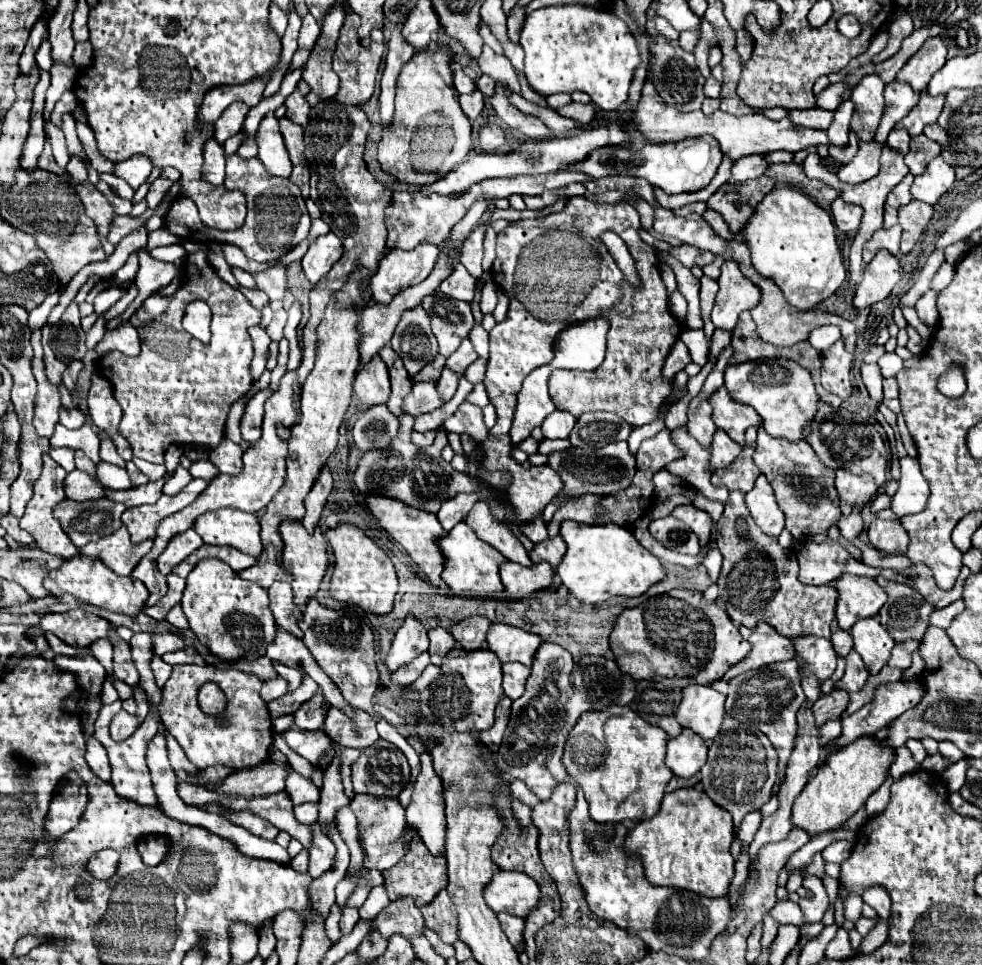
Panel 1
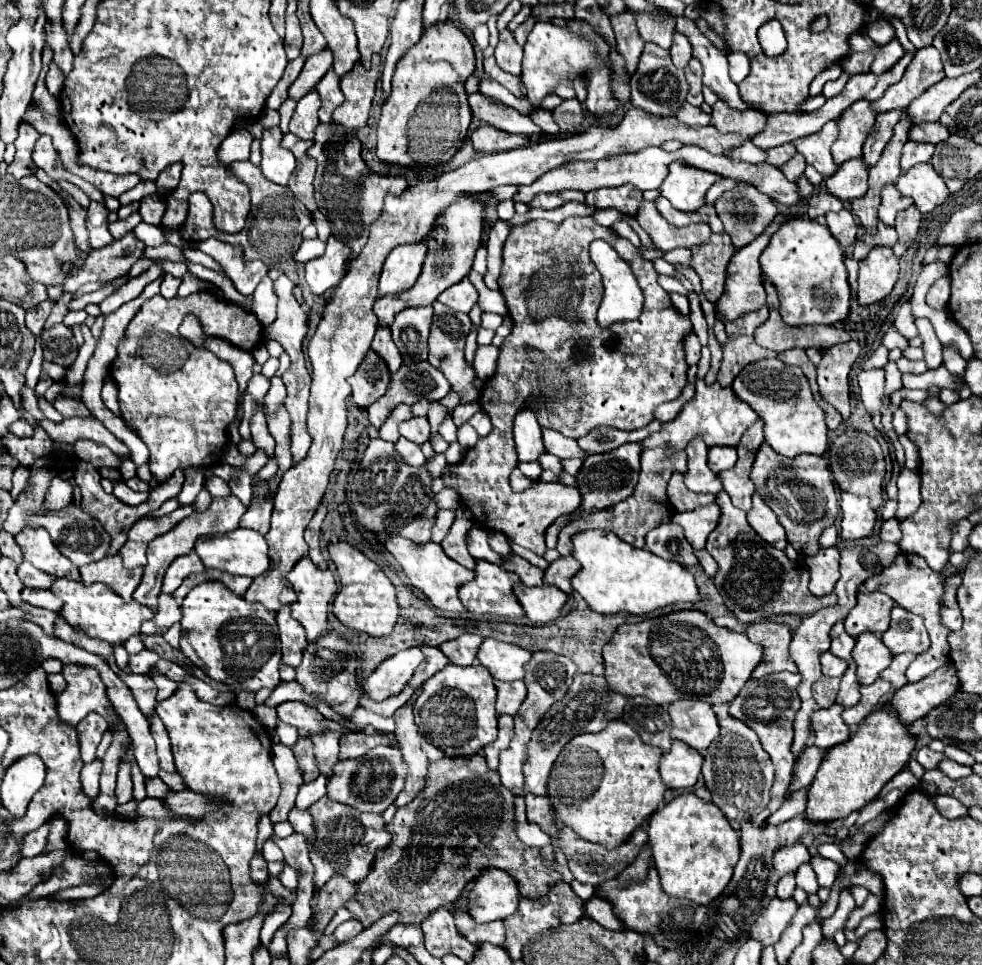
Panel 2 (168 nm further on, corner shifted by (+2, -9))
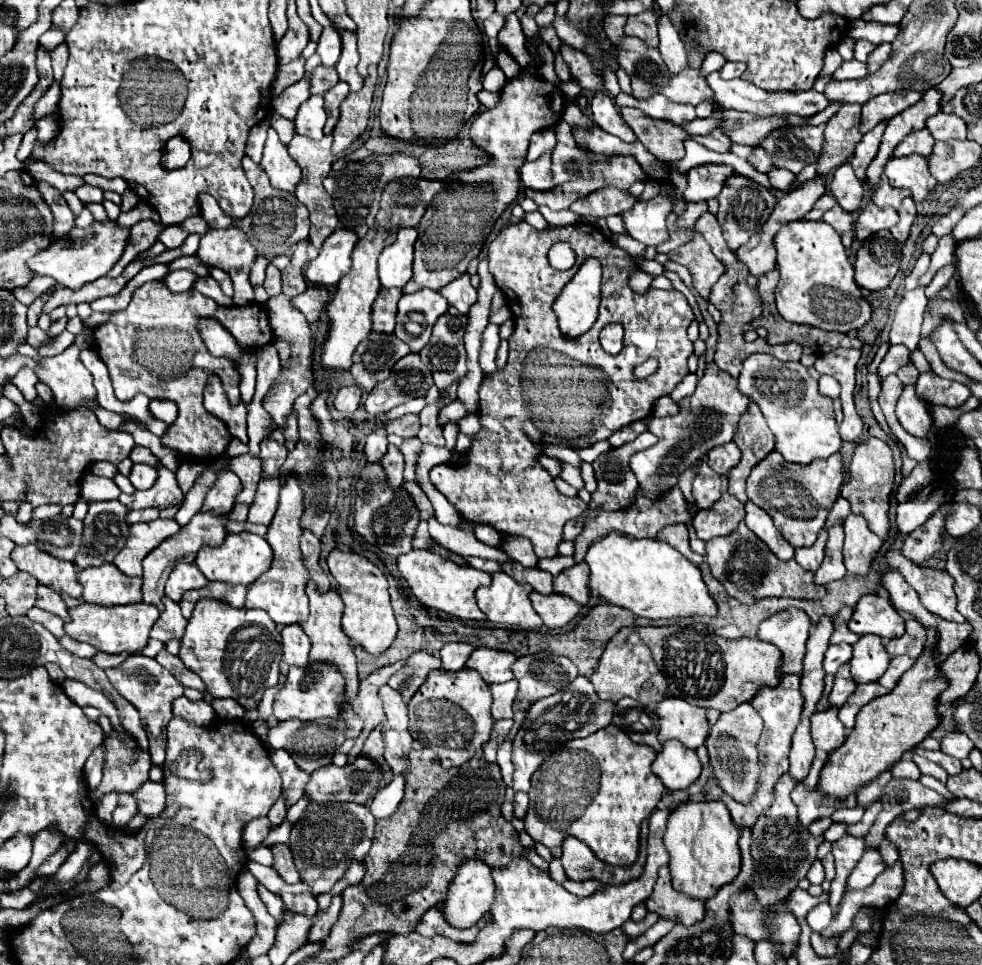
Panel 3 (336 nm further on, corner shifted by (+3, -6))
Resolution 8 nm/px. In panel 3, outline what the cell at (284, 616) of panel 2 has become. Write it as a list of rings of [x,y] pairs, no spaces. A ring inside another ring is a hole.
[[[287,625],[283,631],[283,657],[281,657],[281,673],[287,675],[289,667],[305,667],[309,663],[311,641],[303,633],[299,625]]]

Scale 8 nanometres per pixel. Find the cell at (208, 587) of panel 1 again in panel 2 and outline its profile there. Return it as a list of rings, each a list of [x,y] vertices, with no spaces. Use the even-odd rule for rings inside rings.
[[[202,582],[186,594],[180,624],[180,650],[212,680],[242,686],[242,690],[250,692],[258,692],[260,688],[274,688],[274,684],[280,680],[280,642],[276,632],[278,626],[274,614],[268,612],[260,602],[248,602],[236,596],[222,582]]]

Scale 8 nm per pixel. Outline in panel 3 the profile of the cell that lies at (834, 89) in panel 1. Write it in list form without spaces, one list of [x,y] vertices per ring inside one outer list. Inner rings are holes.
[[[711,73],[707,77],[707,83],[711,85],[715,99],[719,101],[719,105],[723,109],[735,109],[735,111],[747,111],[747,113],[755,113],[755,115],[799,115],[799,117],[813,117],[815,113],[823,111],[829,101],[825,99],[823,93],[809,89],[809,91],[763,91],[743,79],[735,79],[735,81],[723,81],[719,77],[719,73]]]

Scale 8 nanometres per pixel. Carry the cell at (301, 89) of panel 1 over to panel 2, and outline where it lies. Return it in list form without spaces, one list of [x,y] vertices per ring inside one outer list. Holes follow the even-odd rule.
[[[308,92],[306,96],[302,96],[296,104],[294,116],[290,120],[290,132],[296,134],[298,138],[312,138],[316,124],[318,124],[318,108],[320,108],[320,98],[316,96],[316,92]]]

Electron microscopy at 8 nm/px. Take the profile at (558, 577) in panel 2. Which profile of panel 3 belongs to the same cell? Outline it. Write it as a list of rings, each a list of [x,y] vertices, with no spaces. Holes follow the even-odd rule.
[[[583,561],[571,569],[565,569],[563,573],[559,573],[555,577],[553,589],[559,595],[571,597],[579,605],[587,605],[589,597],[591,597],[591,593],[589,593],[589,565]]]

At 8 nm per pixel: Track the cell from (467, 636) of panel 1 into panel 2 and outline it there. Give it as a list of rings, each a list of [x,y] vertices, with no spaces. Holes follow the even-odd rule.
[[[462,634],[454,640],[446,640],[440,644],[440,650],[448,656],[448,660],[452,664],[458,664],[458,666],[470,666],[476,662],[476,652],[482,644],[482,636],[478,634]]]

